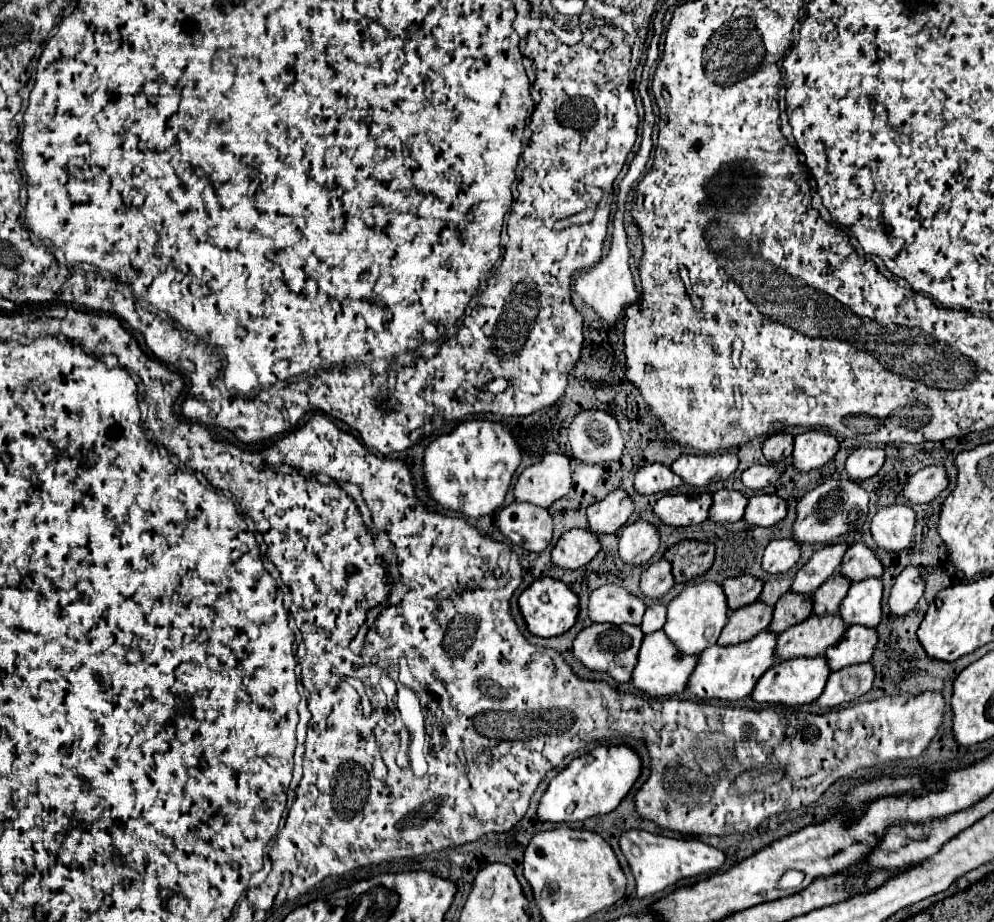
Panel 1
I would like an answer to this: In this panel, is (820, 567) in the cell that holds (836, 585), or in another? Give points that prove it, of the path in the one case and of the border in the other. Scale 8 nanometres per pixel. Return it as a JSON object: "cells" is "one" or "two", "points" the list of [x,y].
{"cells":"two","points":[[812,595],[821,584],[824,584],[838,571]]}

